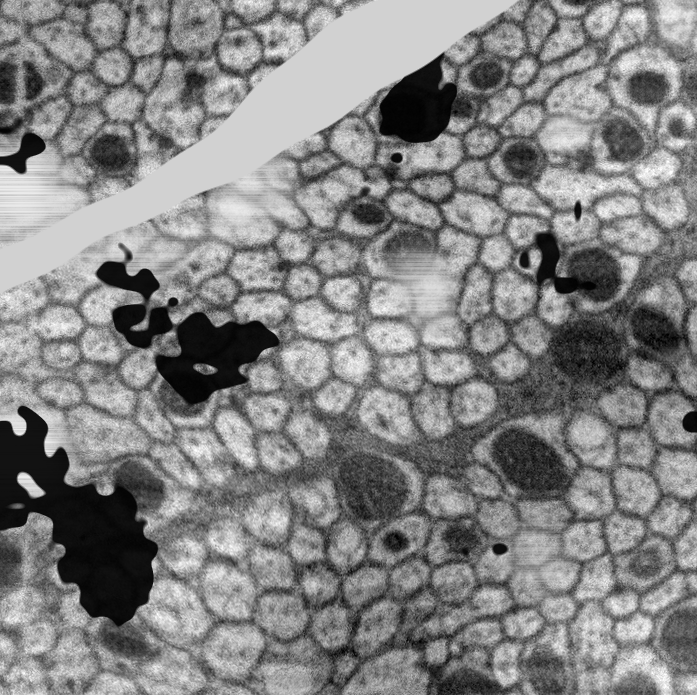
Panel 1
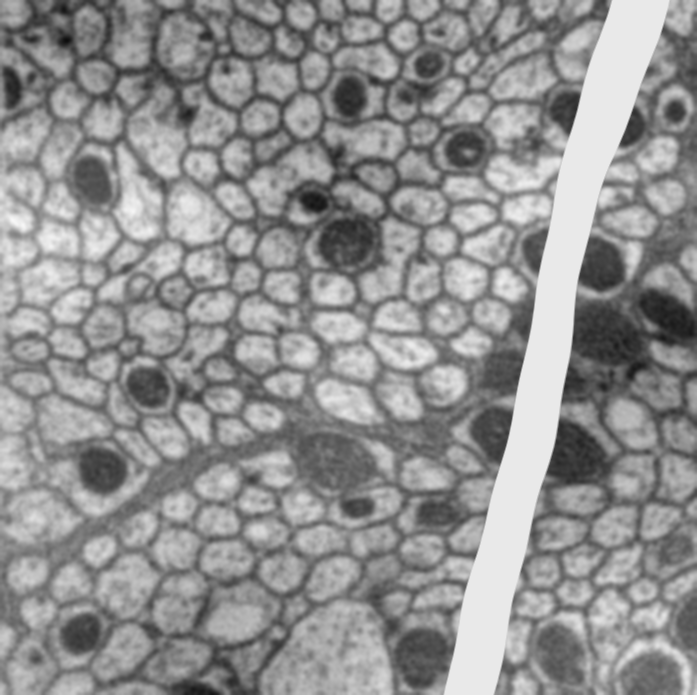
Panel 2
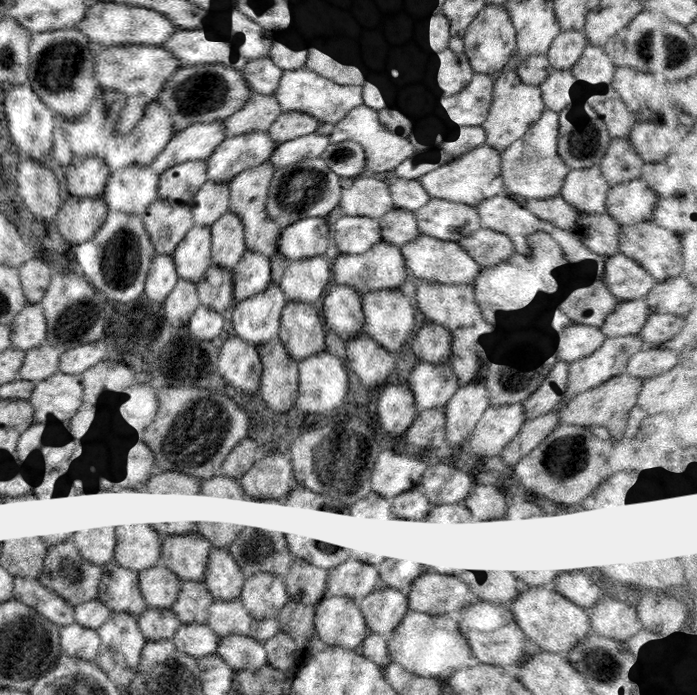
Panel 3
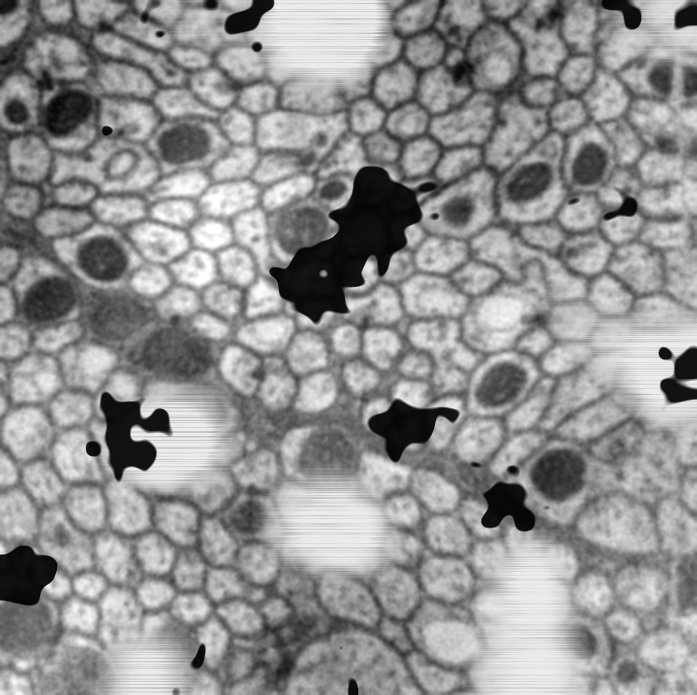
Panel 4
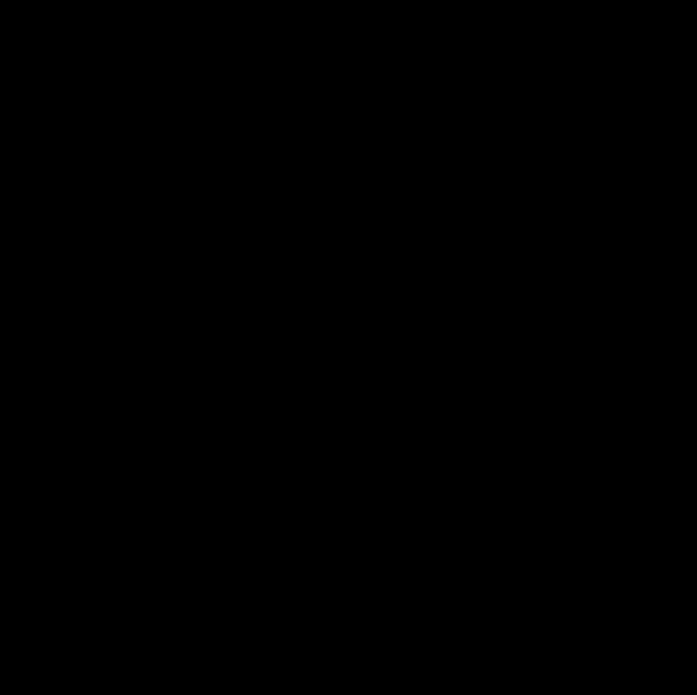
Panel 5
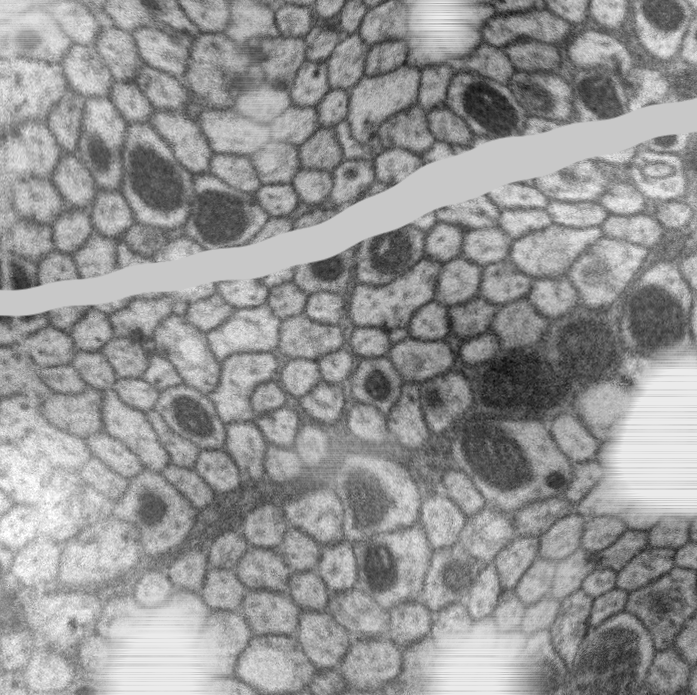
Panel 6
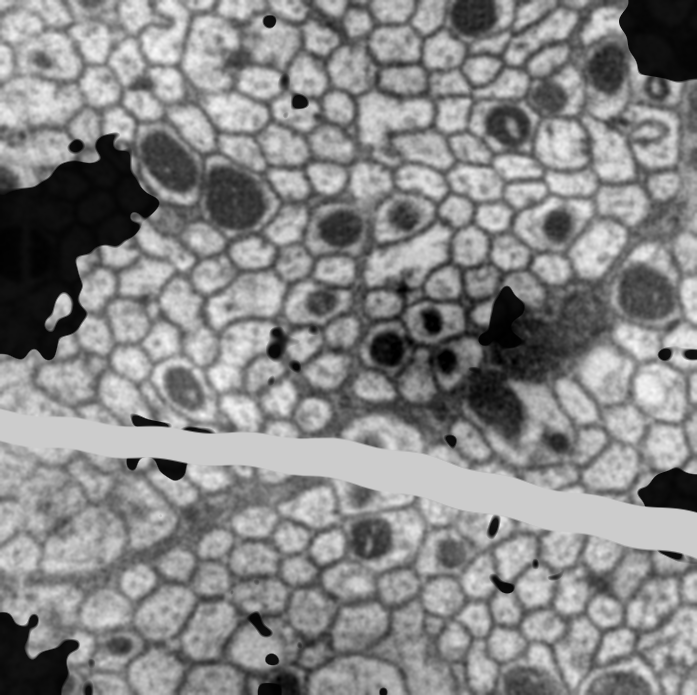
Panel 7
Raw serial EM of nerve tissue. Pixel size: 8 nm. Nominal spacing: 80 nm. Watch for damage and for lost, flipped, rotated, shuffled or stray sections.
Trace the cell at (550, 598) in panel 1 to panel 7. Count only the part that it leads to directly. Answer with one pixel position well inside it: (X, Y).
(550, 627)

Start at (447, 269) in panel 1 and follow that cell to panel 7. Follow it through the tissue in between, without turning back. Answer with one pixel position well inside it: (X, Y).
(458, 212)

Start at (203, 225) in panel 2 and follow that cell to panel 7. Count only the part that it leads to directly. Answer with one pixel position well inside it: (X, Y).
(240, 202)

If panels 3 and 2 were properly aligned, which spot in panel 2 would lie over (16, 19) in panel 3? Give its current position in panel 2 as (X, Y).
(662, 75)

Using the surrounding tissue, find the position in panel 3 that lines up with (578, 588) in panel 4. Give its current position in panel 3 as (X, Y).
(597, 616)

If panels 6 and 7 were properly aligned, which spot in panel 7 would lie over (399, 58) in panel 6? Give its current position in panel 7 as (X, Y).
(416, 83)

